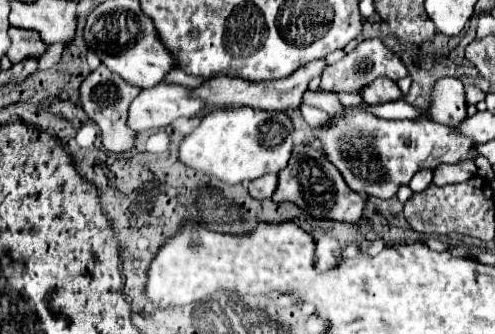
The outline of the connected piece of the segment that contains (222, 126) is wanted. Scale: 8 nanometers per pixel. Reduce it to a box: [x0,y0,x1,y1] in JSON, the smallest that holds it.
[179,107,293,183]

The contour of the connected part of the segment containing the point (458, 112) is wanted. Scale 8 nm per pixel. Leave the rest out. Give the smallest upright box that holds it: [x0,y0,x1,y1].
[429,79,467,125]

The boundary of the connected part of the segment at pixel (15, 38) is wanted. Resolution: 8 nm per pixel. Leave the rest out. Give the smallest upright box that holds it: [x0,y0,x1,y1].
[7,27,47,63]

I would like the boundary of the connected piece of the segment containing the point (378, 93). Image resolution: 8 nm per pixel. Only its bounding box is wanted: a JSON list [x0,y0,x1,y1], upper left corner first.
[359,77,401,105]

